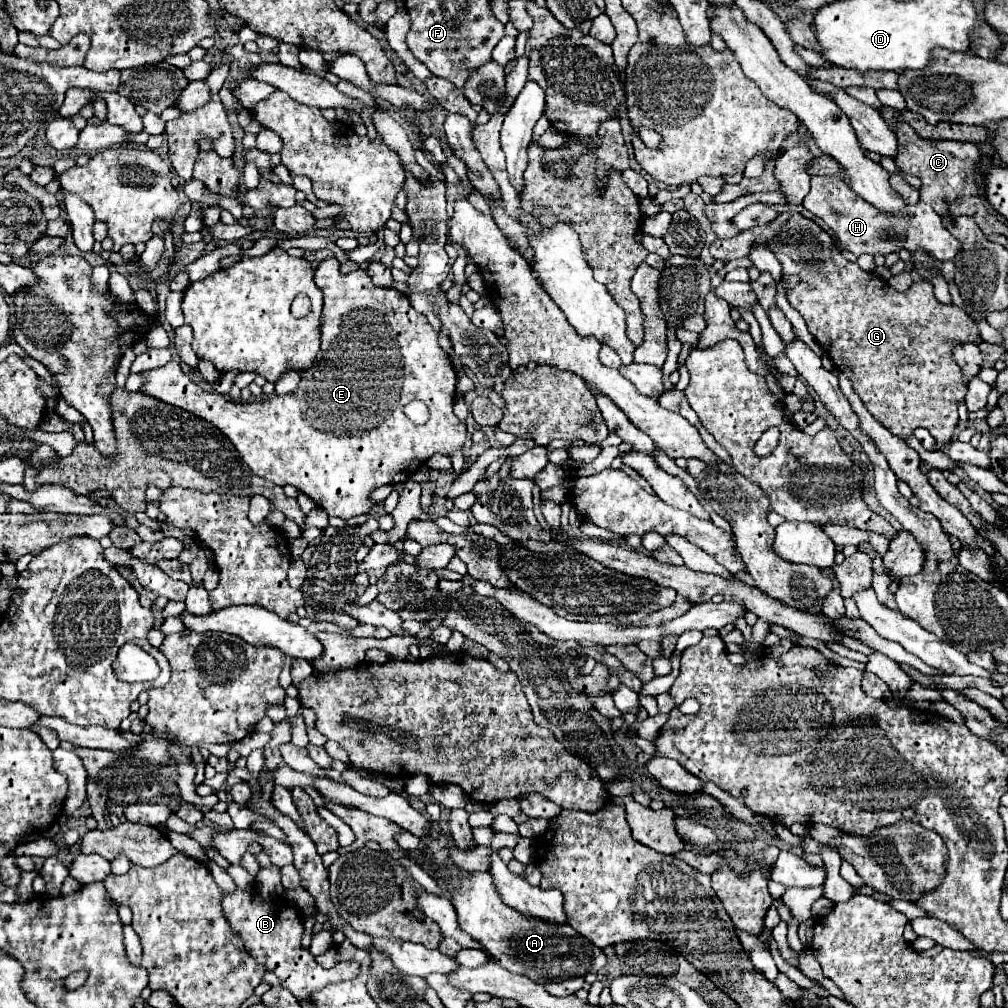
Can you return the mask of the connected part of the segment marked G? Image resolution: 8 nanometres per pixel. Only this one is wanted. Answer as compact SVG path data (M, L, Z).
M782 212L766 226L756 226L732 238L716 240L710 244L710 254L716 260L730 262L748 256L756 244L762 244L776 254L786 278L800 278L794 288L786 288L790 306L802 314L810 334L830 356L832 364L852 380L872 416L902 440L912 436L916 428L926 428L936 444L948 444L958 426L958 402L966 396L966 382L962 368L952 360L952 346L958 342L978 344L982 340L972 318L968 318L958 306L938 302L934 286L928 280L914 282L906 292L898 292L874 272L864 272L856 262L850 262L840 254L834 246L834 238L824 228L798 212Z

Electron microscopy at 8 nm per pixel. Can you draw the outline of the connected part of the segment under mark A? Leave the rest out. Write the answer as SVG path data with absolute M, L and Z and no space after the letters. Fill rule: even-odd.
M458 872L460 882L452 888L452 904L458 914L460 928L478 940L492 960L496 960L502 968L514 974L530 976L532 982L560 982L572 976L586 976L588 972L596 972L604 968L608 962L604 950L594 946L588 938L580 936L572 926L552 924L536 918L528 918L518 910L506 906L488 872Z

